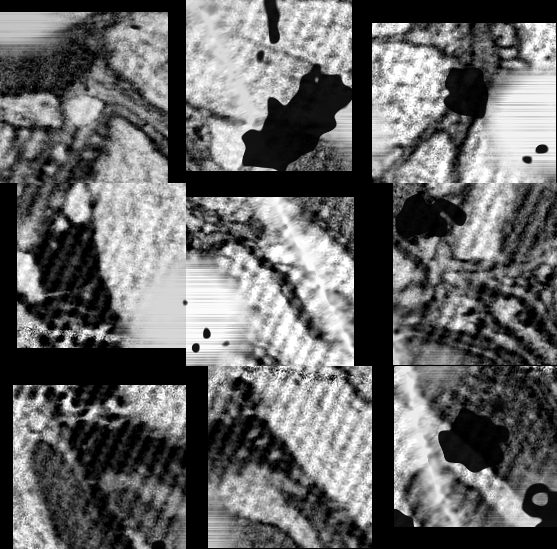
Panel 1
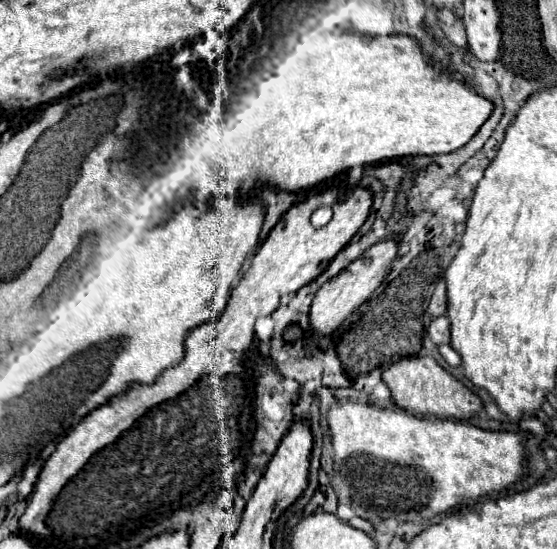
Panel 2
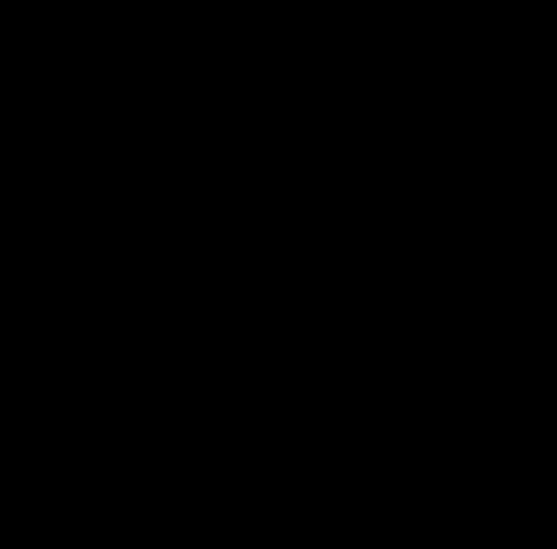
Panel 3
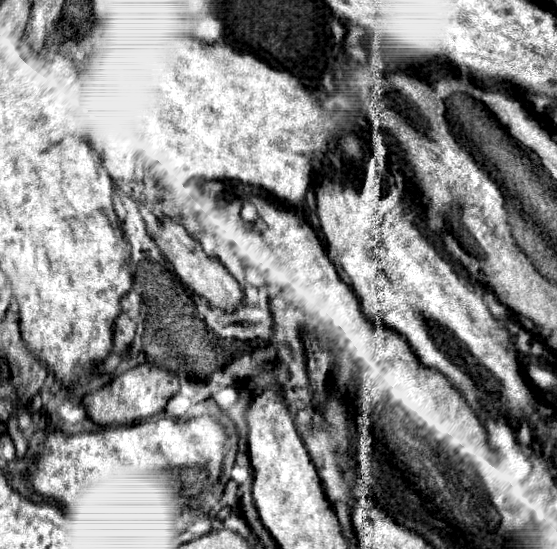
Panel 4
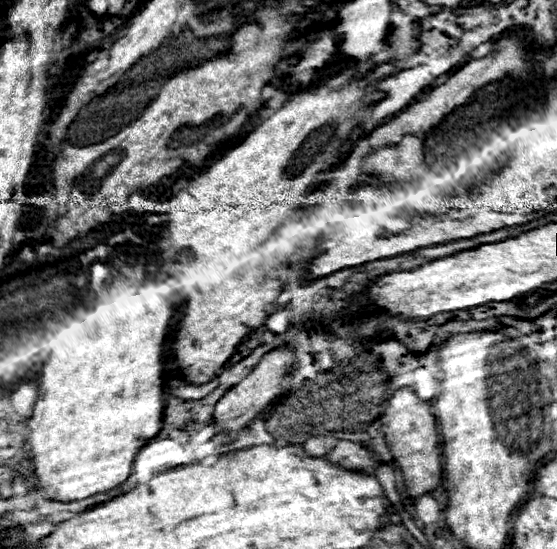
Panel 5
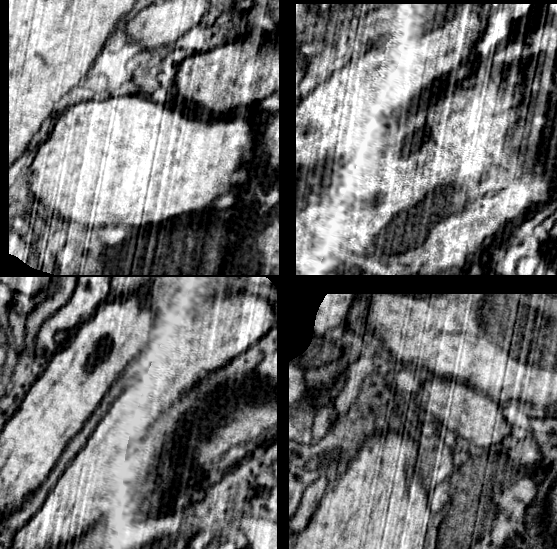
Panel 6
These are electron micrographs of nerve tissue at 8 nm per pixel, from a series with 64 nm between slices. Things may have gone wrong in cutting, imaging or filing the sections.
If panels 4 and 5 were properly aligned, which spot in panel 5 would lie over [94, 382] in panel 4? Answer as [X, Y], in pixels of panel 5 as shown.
[404, 479]

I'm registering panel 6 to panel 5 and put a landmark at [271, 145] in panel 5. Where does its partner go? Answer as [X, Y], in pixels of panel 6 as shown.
[443, 48]

